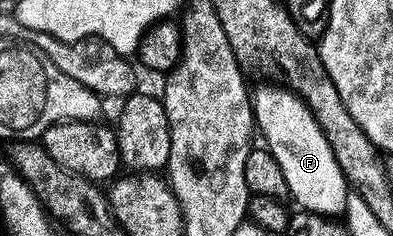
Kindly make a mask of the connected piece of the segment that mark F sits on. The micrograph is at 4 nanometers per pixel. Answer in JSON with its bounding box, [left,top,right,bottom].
[252,82,348,218]

